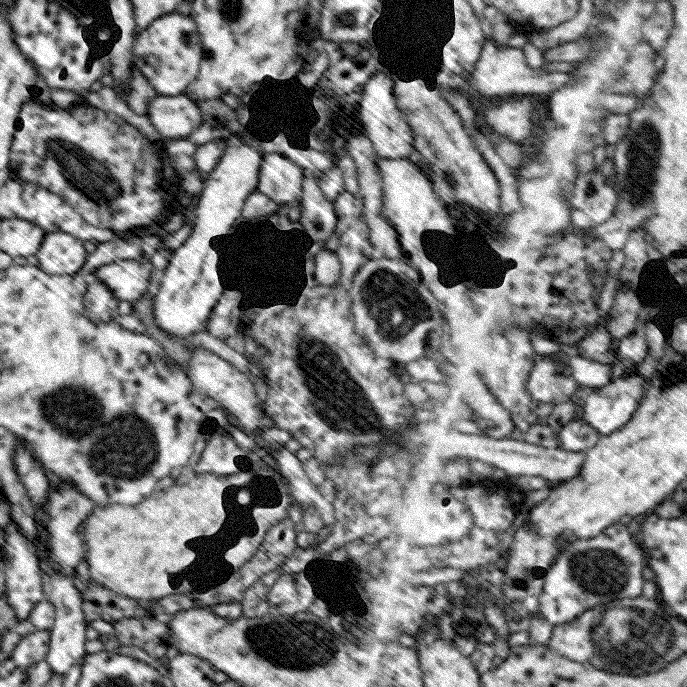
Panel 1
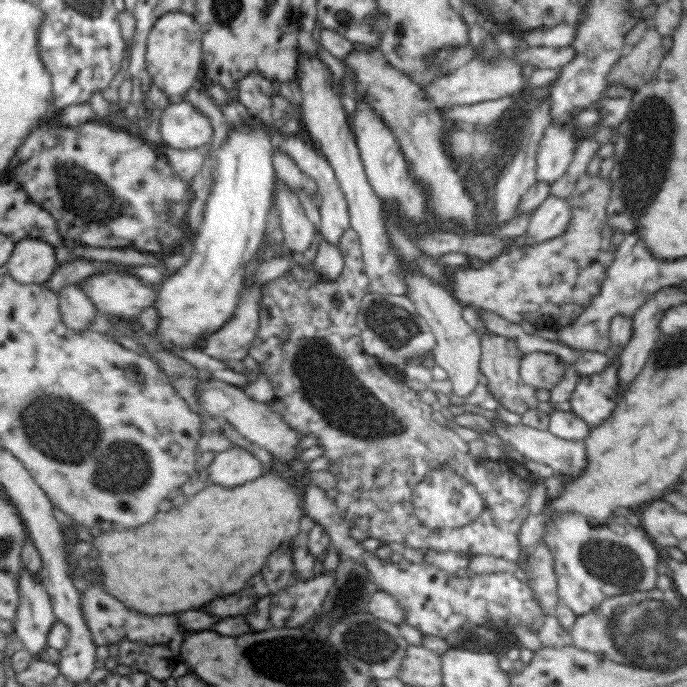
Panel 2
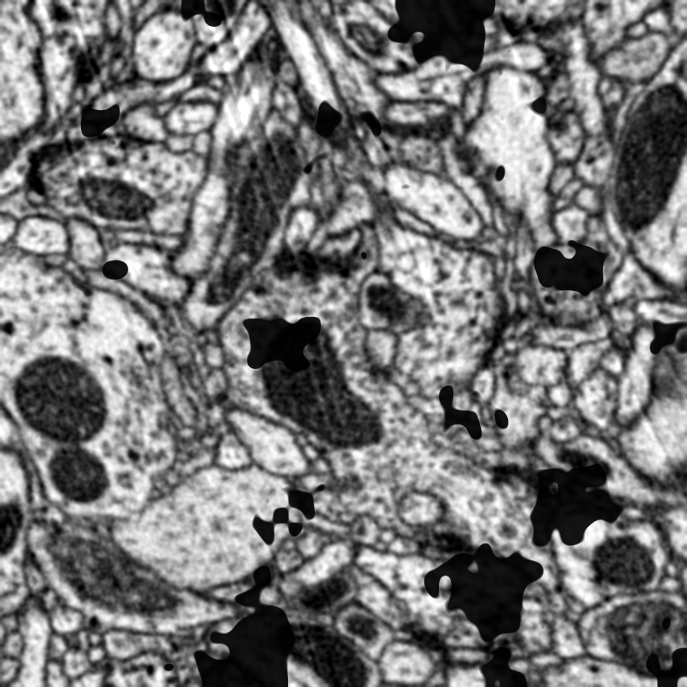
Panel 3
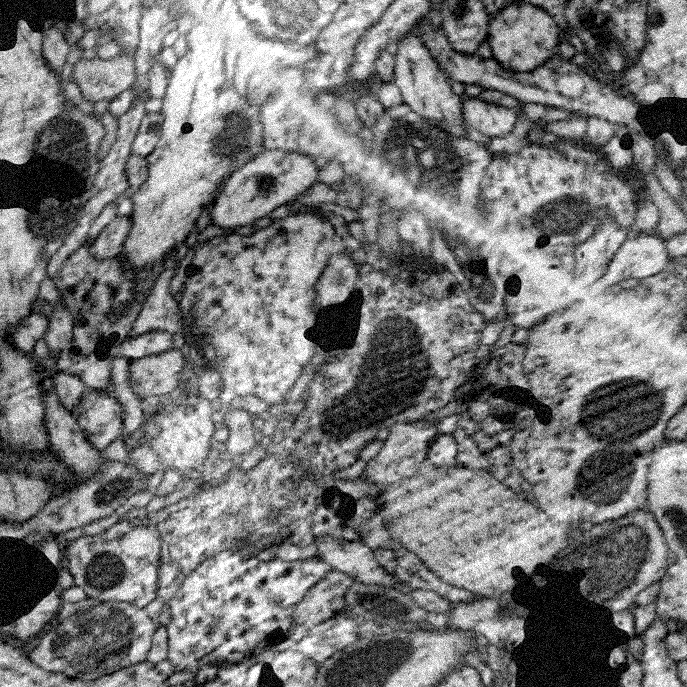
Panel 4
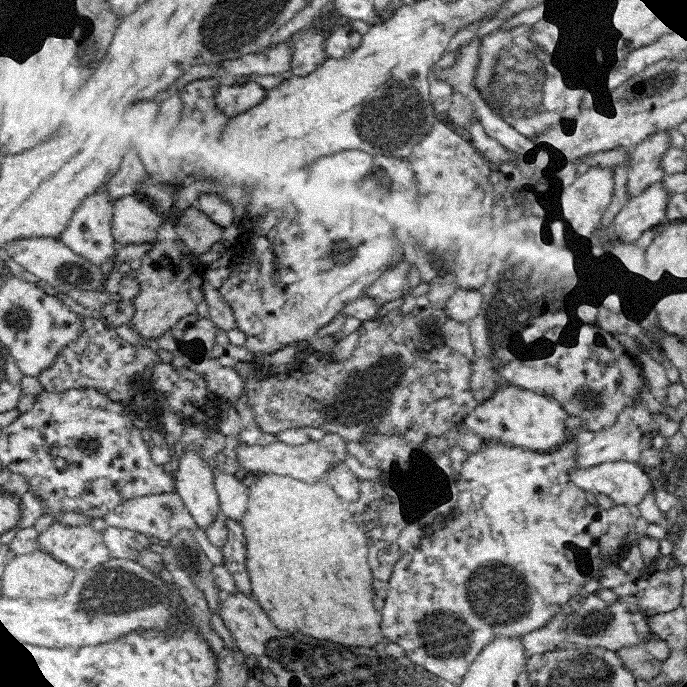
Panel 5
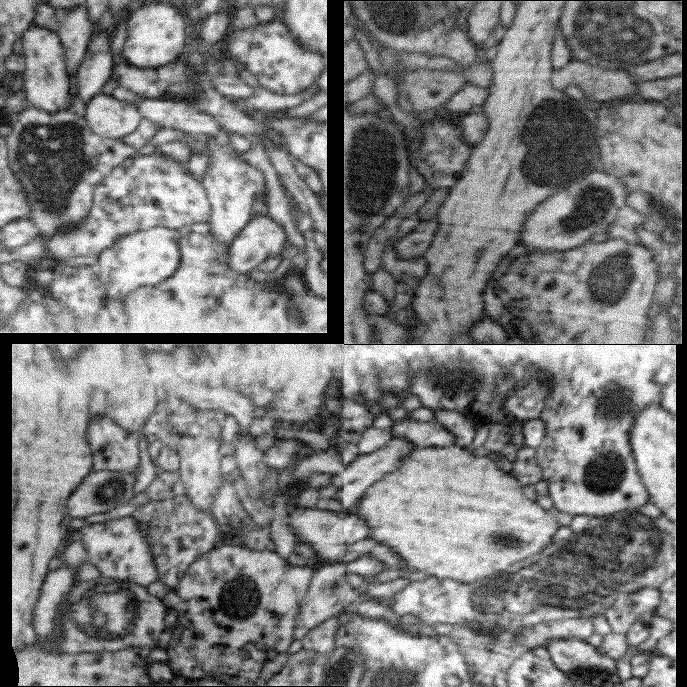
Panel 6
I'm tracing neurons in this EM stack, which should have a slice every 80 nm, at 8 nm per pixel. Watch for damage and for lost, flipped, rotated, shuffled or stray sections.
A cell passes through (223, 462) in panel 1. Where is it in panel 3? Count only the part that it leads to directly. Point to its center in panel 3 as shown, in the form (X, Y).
(231, 454)

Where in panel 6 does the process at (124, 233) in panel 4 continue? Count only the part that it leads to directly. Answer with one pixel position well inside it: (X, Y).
(414, 245)

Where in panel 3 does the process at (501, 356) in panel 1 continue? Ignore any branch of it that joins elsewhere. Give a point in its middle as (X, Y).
(516, 407)

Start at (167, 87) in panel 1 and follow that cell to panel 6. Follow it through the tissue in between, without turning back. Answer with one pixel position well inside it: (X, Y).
(156, 37)

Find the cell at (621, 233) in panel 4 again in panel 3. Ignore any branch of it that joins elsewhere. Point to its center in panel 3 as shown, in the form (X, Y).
(87, 250)

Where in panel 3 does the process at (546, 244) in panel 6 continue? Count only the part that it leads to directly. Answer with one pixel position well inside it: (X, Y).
(434, 200)

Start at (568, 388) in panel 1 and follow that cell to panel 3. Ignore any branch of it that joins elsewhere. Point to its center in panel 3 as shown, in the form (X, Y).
(539, 365)

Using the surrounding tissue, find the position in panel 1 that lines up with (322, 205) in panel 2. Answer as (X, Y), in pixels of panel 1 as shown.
(319, 171)

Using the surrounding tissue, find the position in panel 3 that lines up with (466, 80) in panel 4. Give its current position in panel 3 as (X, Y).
(214, 73)

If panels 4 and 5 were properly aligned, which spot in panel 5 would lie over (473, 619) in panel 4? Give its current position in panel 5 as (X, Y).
(247, 631)

